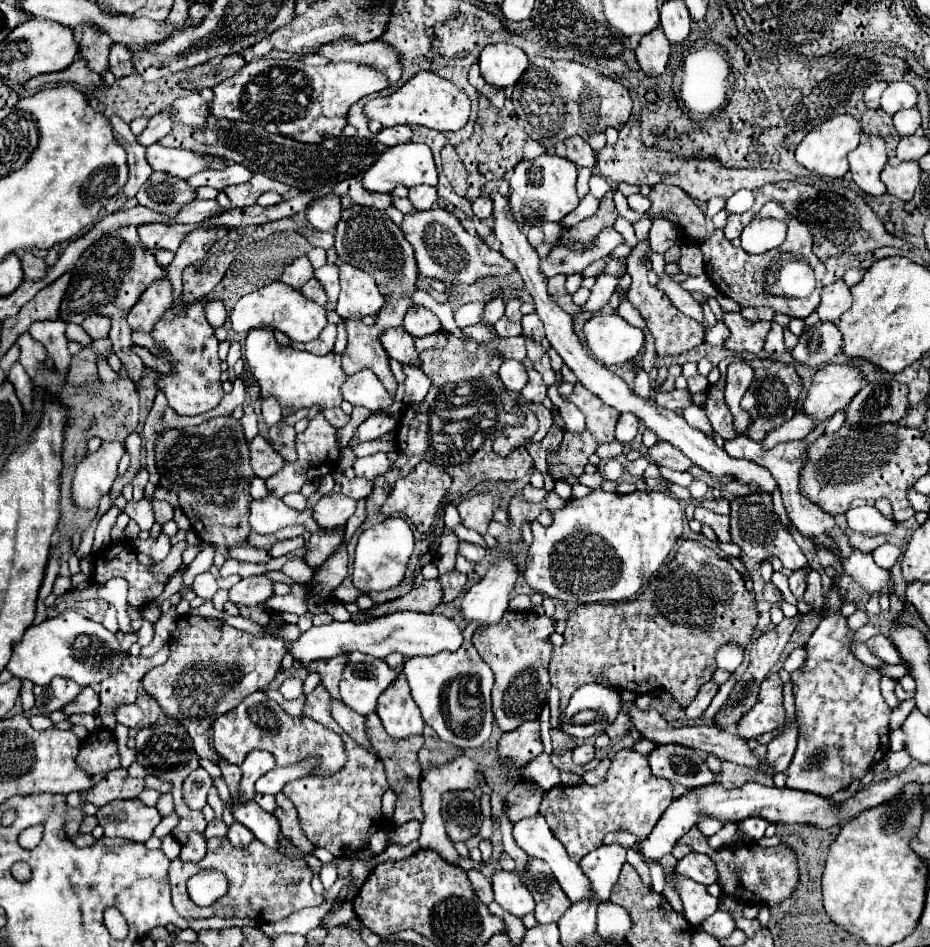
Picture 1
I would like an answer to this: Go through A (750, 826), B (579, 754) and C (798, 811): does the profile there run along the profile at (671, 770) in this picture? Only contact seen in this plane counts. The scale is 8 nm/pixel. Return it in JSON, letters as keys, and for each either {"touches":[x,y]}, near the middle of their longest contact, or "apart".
{"A":"apart","B":"apart","C":{"touches":[700,786]}}

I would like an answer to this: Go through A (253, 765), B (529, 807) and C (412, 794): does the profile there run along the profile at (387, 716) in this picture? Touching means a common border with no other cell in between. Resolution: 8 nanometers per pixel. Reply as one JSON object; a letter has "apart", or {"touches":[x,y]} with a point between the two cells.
{"A":"apart","B":"apart","C":{"touches":[389,734]}}

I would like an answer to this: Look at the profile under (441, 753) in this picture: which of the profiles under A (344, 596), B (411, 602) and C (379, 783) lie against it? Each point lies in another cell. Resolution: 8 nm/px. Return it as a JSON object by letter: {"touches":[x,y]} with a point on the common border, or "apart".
{"A":"apart","B":"apart","C":"apart"}

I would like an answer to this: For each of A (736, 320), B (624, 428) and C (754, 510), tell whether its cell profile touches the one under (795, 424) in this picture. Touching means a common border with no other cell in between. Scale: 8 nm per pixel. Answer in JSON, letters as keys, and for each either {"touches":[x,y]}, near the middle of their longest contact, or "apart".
{"A":"apart","B":"apart","C":"apart"}

